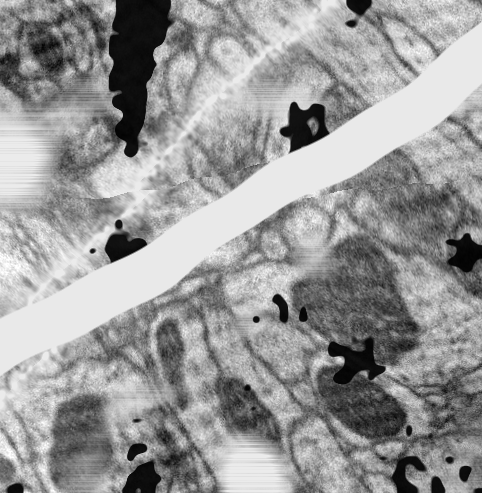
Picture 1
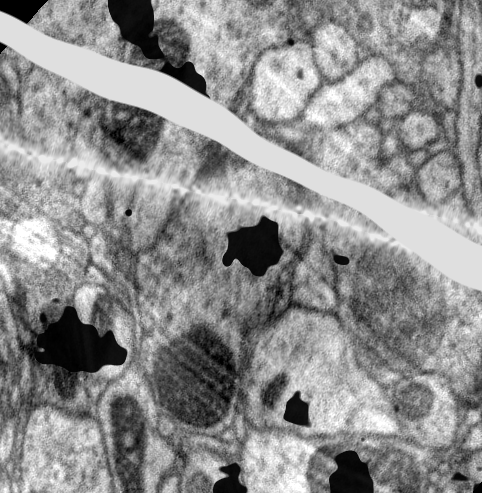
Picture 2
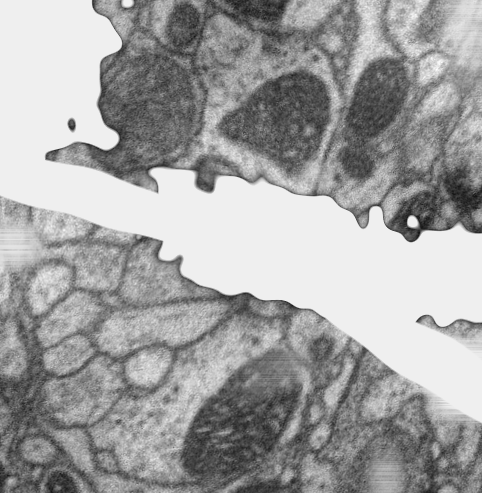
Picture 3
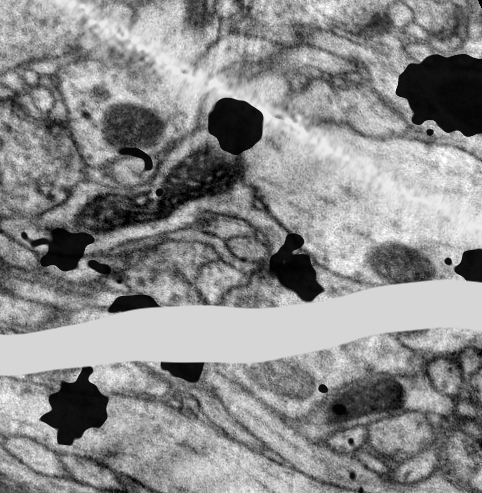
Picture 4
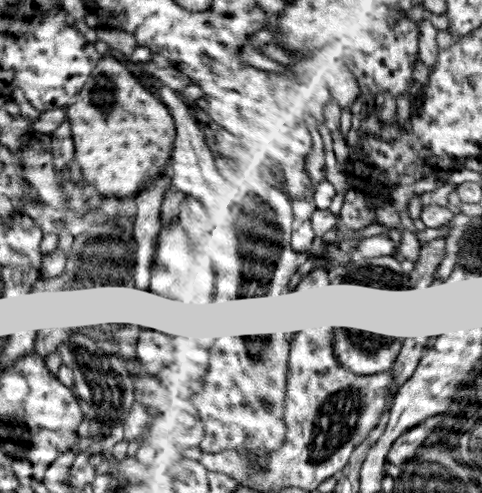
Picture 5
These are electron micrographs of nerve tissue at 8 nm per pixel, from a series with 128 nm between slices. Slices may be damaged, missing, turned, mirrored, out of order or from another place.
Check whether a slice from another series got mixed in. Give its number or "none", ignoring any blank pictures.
5

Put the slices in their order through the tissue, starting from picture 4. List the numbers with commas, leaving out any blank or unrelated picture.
4, 1, 3, 2

